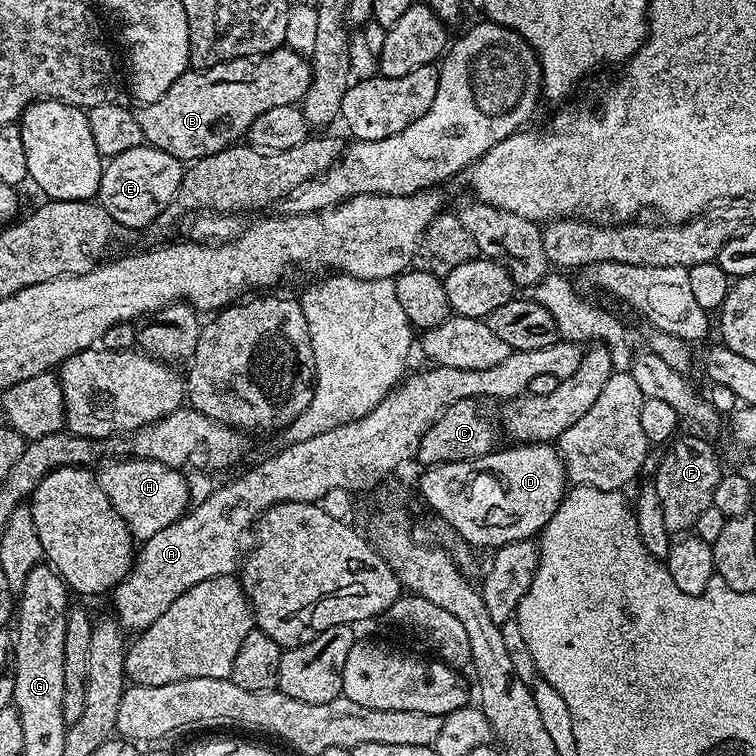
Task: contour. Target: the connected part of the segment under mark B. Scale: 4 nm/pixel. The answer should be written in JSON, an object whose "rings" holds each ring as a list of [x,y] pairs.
{"rings":[[[287,46],[265,56],[247,56],[213,68],[189,70],[162,98],[135,109],[138,127],[151,147],[181,162],[201,160],[231,148],[247,133],[258,114],[274,110],[274,106],[299,105],[310,88],[311,76],[311,63]]]}

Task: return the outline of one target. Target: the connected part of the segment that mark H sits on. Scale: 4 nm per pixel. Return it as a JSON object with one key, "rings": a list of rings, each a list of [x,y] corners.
{"rings":[[[116,458],[113,461],[113,464],[105,463],[99,469],[100,488],[137,541],[154,538],[158,530],[166,530],[166,526],[179,520],[188,511],[190,480],[187,475],[183,476],[185,473],[181,469],[167,468],[157,460]]]}

